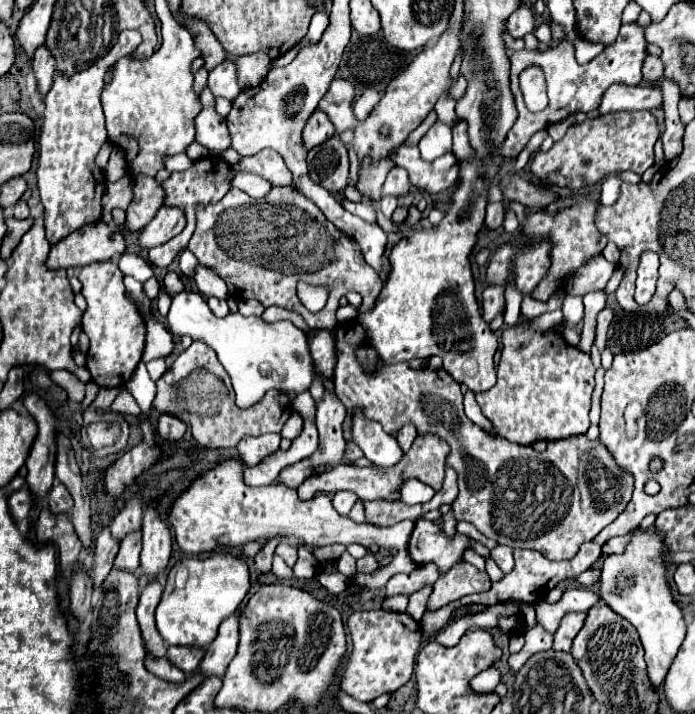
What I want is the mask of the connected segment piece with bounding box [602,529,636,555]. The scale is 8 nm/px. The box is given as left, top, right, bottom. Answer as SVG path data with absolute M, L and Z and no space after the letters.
M634 529L634 531L630 531L630 533L627 533L624 536L613 537L607 541L602 547L603 554L611 555L623 553L630 537L632 537L635 532L636 529Z

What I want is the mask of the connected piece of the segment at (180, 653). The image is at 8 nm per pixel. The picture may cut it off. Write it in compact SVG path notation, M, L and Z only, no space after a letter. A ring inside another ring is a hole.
M170 647L168 649L168 659L172 661L172 665L176 665L188 675L198 669L202 657L204 657L202 647Z

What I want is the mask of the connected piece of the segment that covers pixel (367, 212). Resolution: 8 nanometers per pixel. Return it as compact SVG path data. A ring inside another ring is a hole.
M340 199L340 205L342 205L346 211L350 211L350 213L354 213L354 215L366 219L366 221L374 221L374 209L372 209L372 205L366 203L366 201L354 203L354 201L348 201L348 199Z

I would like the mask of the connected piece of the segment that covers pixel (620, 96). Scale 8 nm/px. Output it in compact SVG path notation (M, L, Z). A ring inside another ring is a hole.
M612 85L602 97L602 105L598 107L600 113L612 111L638 111L638 109L658 109L662 107L662 89L658 85Z

